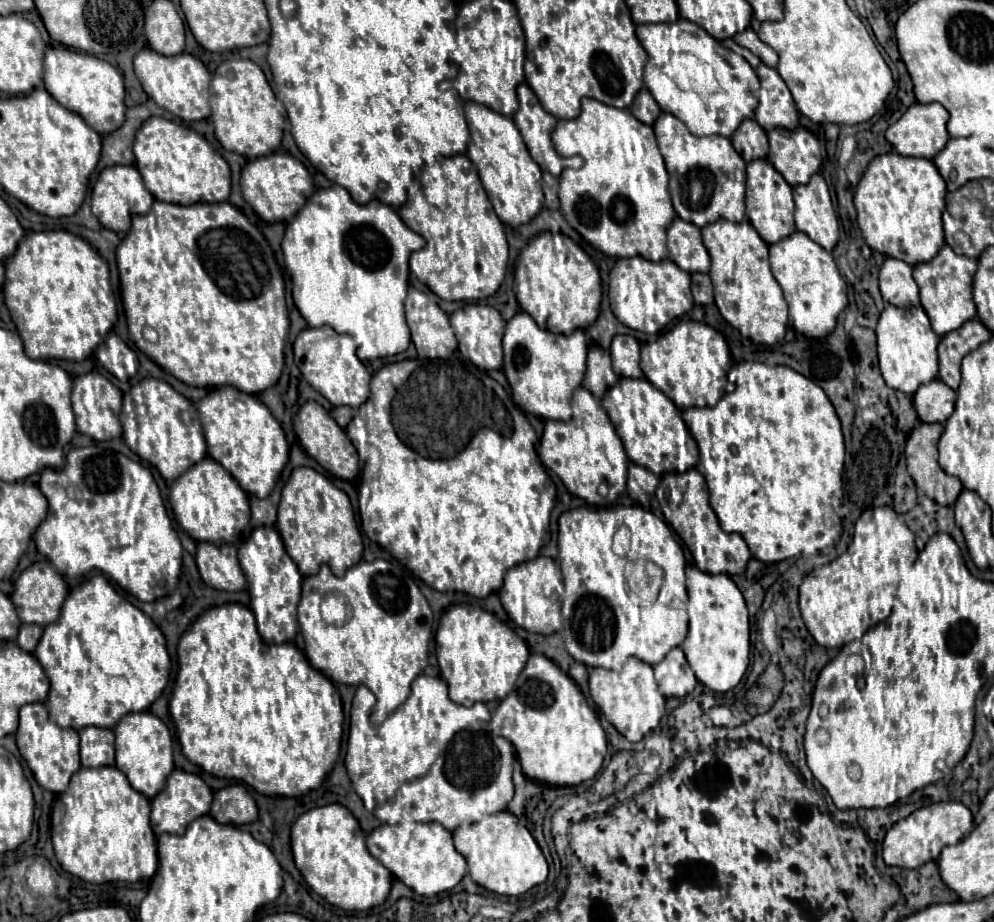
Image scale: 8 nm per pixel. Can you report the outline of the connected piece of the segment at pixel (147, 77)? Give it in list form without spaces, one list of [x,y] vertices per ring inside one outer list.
[[[143,48],[135,56],[135,74],[153,102],[177,118],[185,122],[205,120],[211,116],[209,108],[209,80],[211,74],[203,66],[203,62],[191,54],[177,54],[177,56],[161,56],[151,48]]]

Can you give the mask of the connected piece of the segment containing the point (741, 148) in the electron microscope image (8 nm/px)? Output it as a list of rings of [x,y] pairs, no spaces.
[[[745,120],[737,128],[737,132],[731,136],[731,142],[733,142],[733,148],[739,152],[739,156],[745,162],[765,158],[769,152],[767,134],[755,120]]]

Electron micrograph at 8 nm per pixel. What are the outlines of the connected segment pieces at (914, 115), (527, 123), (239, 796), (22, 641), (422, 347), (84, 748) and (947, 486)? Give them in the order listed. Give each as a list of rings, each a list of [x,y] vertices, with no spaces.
[[[933,102],[933,104],[913,104],[893,126],[887,128],[885,138],[895,148],[895,152],[901,154],[901,156],[917,156],[917,158],[933,160],[935,154],[939,150],[943,150],[943,146],[949,140],[949,134],[947,134],[947,128],[945,128],[947,120],[949,120],[947,110],[937,102]]]
[[[527,84],[519,86],[517,96],[519,96],[519,110],[513,116],[513,122],[517,124],[531,158],[541,166],[541,170],[559,176],[565,166],[565,160],[555,152],[551,142],[551,132],[557,124],[557,118],[551,116],[547,110],[543,110],[537,96]]]
[[[231,784],[215,792],[209,814],[221,824],[251,824],[257,820],[257,804],[245,790],[245,786]]]
[[[23,624],[19,628],[19,638],[17,638],[17,644],[25,650],[25,652],[33,652],[39,638],[43,634],[43,628],[37,626],[37,624]]]
[[[409,288],[405,314],[419,358],[449,358],[455,352],[457,338],[449,318],[425,292]]]
[[[87,726],[79,732],[79,738],[81,738],[81,766],[85,768],[115,766],[113,730]]]
[[[919,424],[907,440],[907,448],[905,448],[905,456],[907,456],[907,470],[913,478],[913,482],[917,484],[919,490],[925,492],[925,496],[929,496],[931,500],[935,500],[939,506],[953,506],[957,496],[961,494],[963,486],[959,482],[959,478],[949,476],[941,470],[939,462],[937,462],[937,442],[943,434],[943,426],[941,424]]]

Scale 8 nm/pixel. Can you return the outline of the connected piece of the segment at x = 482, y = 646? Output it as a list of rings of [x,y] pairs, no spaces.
[[[469,604],[451,606],[441,616],[435,644],[441,678],[449,686],[449,698],[461,706],[503,700],[513,690],[515,680],[529,658],[527,644],[507,624],[495,614]]]

